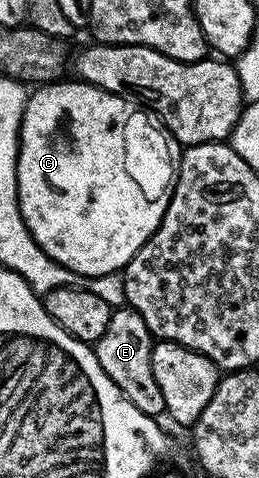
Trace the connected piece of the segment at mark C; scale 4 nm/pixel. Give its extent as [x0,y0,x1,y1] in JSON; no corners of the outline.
[19,82,175,276]

